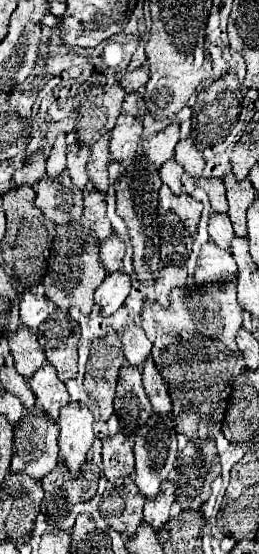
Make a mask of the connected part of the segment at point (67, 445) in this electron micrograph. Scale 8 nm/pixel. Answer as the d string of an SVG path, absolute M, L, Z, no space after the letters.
M68 403L60 411L58 445L60 455L70 467L72 475L80 473L80 465L86 461L86 453L94 443L92 423L94 423L92 411L80 403Z

